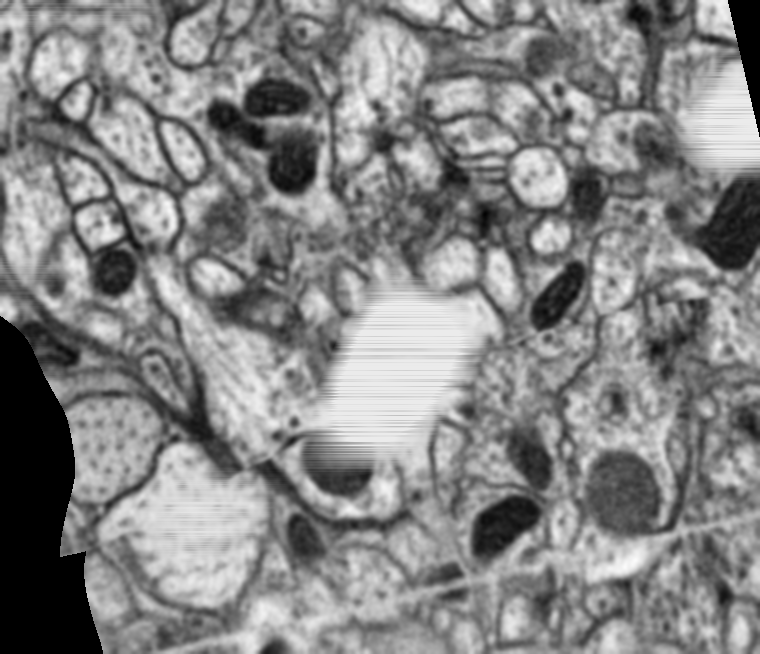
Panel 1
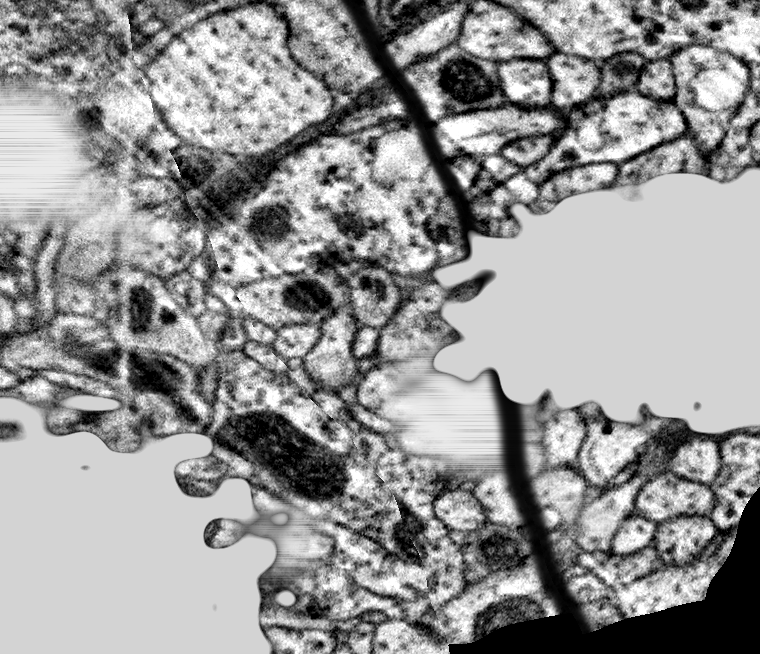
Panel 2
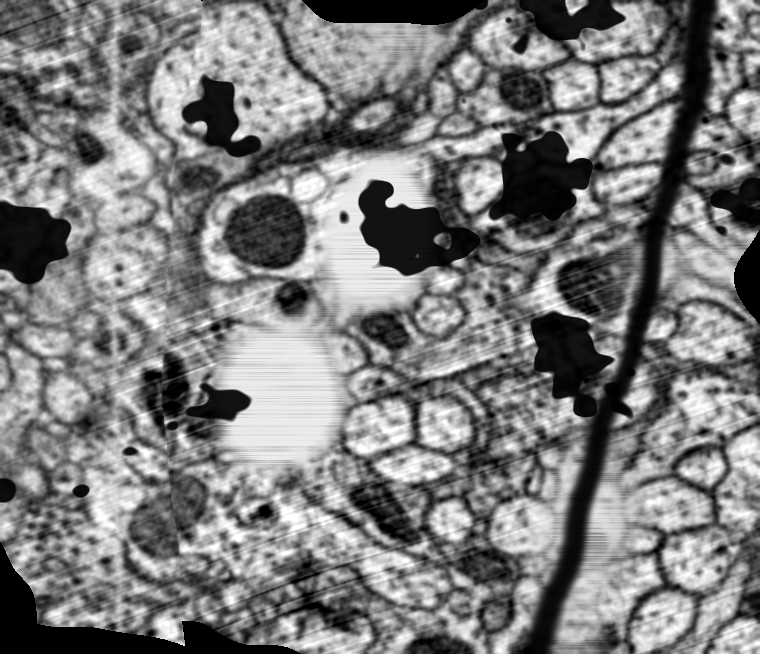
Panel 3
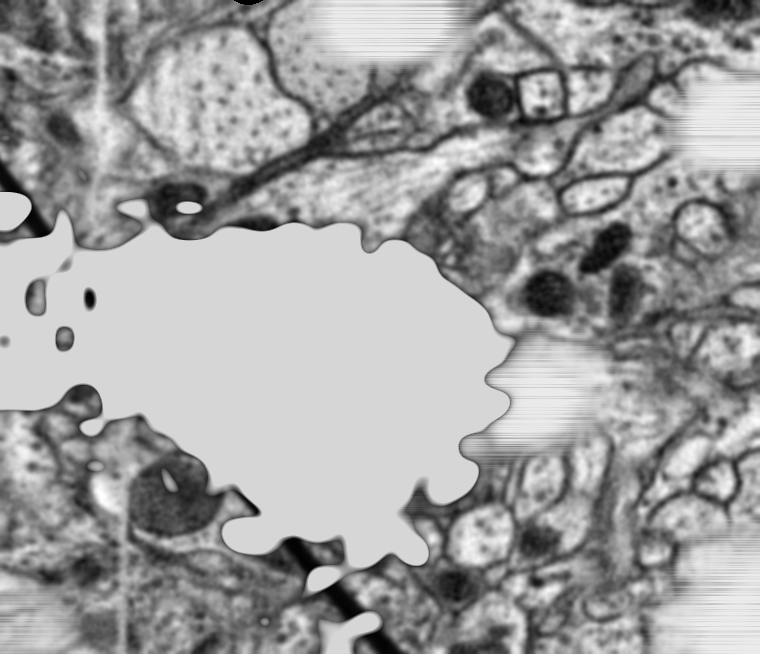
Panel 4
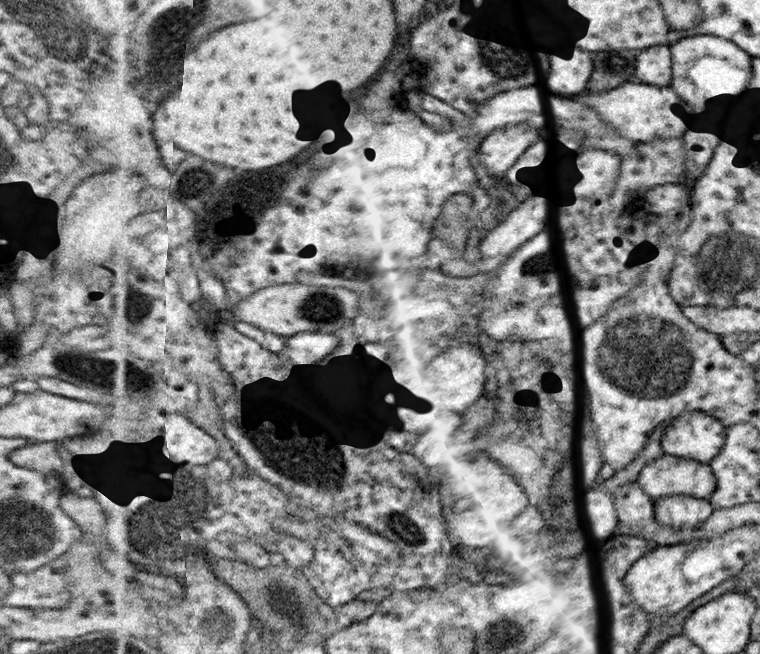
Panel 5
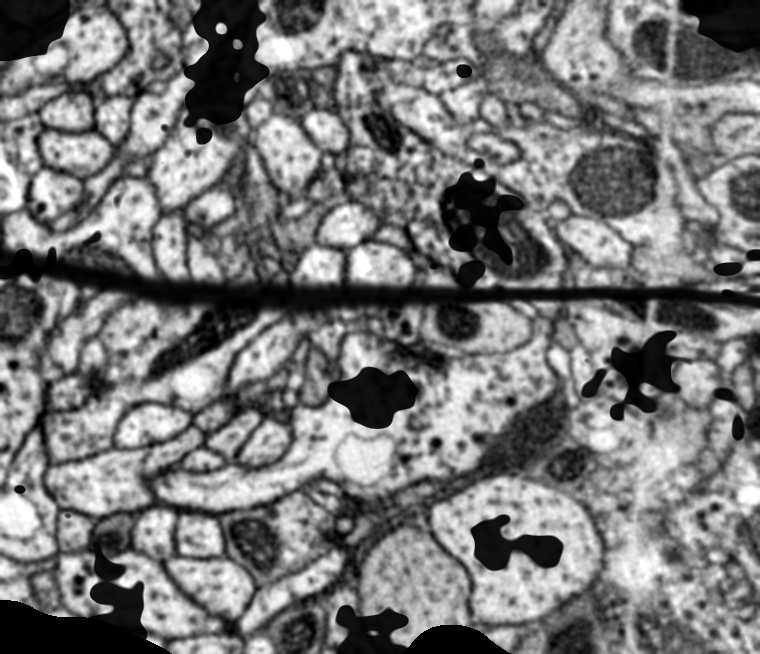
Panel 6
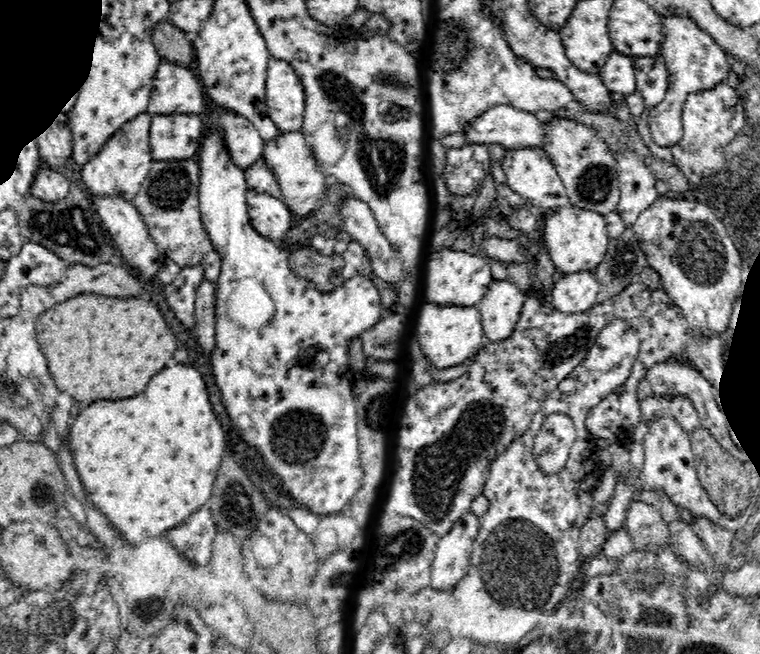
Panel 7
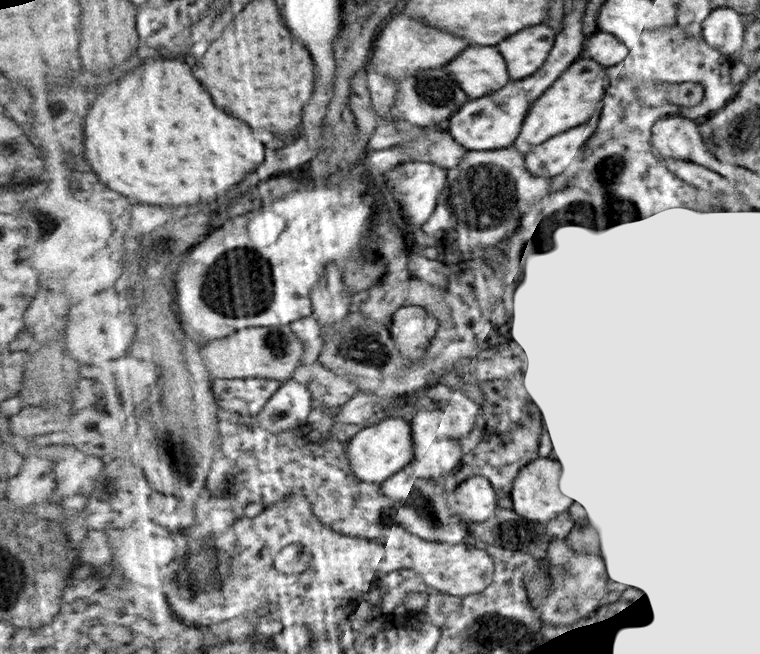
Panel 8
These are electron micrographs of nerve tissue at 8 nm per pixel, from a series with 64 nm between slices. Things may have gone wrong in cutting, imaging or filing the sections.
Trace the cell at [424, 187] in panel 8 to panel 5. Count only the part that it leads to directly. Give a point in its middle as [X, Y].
[502, 148]

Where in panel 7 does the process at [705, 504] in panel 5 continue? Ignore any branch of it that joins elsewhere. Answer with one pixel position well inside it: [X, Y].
[634, 26]

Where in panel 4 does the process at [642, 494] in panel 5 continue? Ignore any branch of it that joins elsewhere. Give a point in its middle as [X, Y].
[652, 551]

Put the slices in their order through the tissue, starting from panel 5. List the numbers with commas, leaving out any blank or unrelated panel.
5, 6, 2, 7, 4, 1, 3, 8

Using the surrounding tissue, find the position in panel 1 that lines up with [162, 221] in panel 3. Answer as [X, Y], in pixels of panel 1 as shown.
[328, 564]

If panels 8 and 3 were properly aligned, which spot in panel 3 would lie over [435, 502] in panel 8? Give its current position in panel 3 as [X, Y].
[402, 511]

